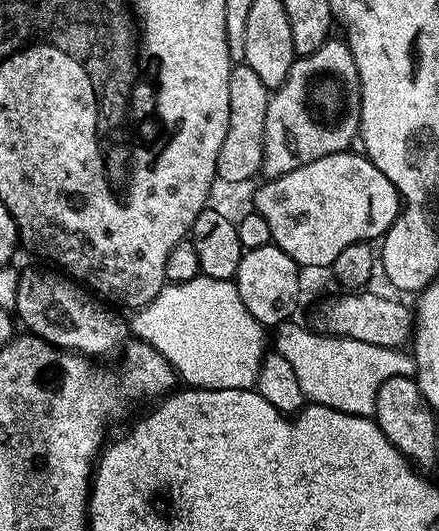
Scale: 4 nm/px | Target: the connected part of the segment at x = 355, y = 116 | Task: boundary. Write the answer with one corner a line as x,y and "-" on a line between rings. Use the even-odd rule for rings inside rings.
330,38
319,50
306,56
297,56
287,78
270,95
265,127
265,149
261,172
266,177
282,176
307,162
315,162
327,154
344,152
352,140
358,139
361,130
361,79
355,58
348,44
341,38

